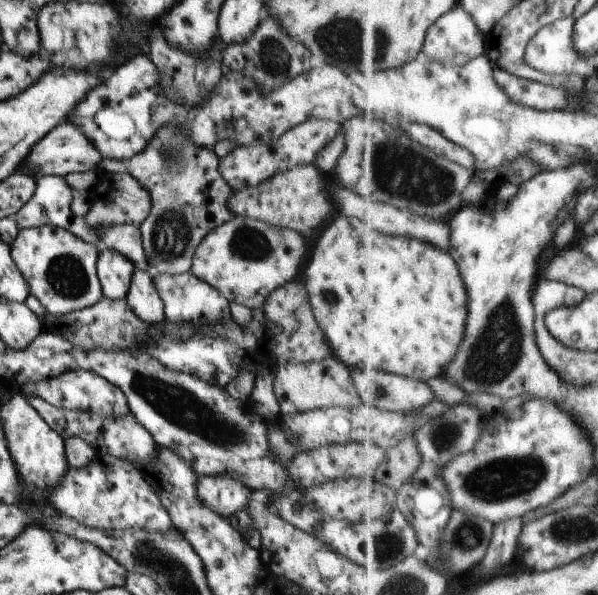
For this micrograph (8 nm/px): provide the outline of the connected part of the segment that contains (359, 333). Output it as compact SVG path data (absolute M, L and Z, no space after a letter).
M338 216L338 220L332 220L316 240L304 268L304 286L314 318L324 330L332 355L349 368L384 371L427 382L445 374L466 340L464 332L470 316L470 298L462 272L451 252L430 242L386 236L374 226L364 228L358 218Z

